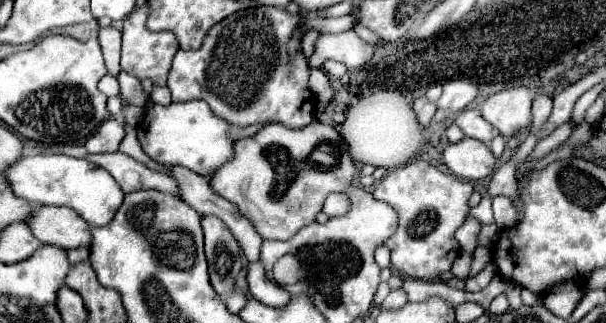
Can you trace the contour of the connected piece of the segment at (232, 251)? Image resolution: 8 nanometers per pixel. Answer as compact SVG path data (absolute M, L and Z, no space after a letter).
M203 215L201 227L205 235L205 255L209 263L211 285L221 297L225 297L233 291L235 279L243 267L239 243L219 217Z

